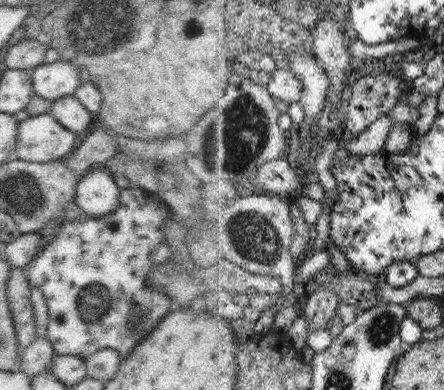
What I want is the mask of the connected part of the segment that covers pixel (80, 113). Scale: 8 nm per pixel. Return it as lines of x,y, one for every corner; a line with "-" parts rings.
75,94
54,100
51,105
51,114
58,123
75,134
91,127
90,112
80,103

